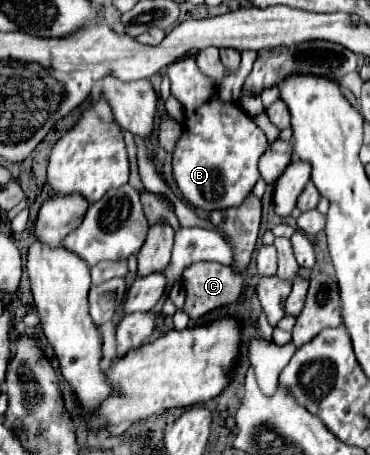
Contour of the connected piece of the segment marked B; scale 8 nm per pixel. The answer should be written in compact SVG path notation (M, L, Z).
M185 55L177 63L171 63L167 67L167 75L171 79L171 95L183 105L185 111L183 117L185 131L173 153L173 179L177 187L181 189L187 203L193 205L195 209L215 211L215 209L237 207L251 193L253 185L261 177L257 163L265 153L265 149L269 147L265 133L257 127L253 117L241 109L237 101L221 101L217 85L199 71L195 63L195 55Z

